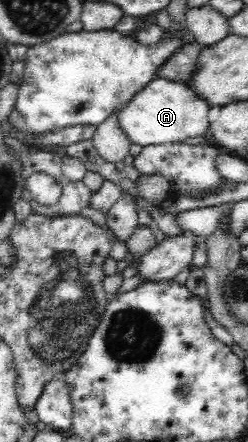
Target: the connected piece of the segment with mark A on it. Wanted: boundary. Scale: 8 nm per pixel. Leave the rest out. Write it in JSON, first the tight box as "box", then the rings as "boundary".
{"box":[118,78,210,147],"boundary":[[[155,78],[119,112],[118,124],[132,144],[142,147],[183,143],[187,138],[205,136],[210,126],[207,121],[209,110],[207,102],[196,98],[186,83]]]}

